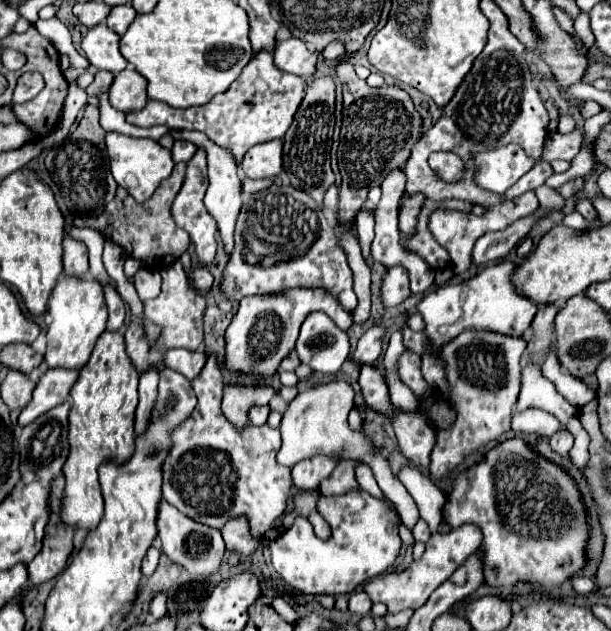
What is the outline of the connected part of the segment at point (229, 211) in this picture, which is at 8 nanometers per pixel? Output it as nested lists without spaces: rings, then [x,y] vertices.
[[[172,130],[170,134],[175,140],[189,139],[197,147],[203,147],[207,151],[207,159],[209,159],[209,187],[207,187],[207,193],[205,193],[205,207],[215,217],[215,221],[219,225],[219,235],[221,235],[221,239],[225,243],[227,255],[229,255],[231,249],[233,249],[233,227],[235,227],[235,219],[237,219],[239,209],[241,209],[239,165],[237,165],[237,161],[233,161],[233,153],[229,153],[229,149],[221,149],[219,145],[215,145],[213,141],[209,141],[209,137],[205,137],[199,131]]]

